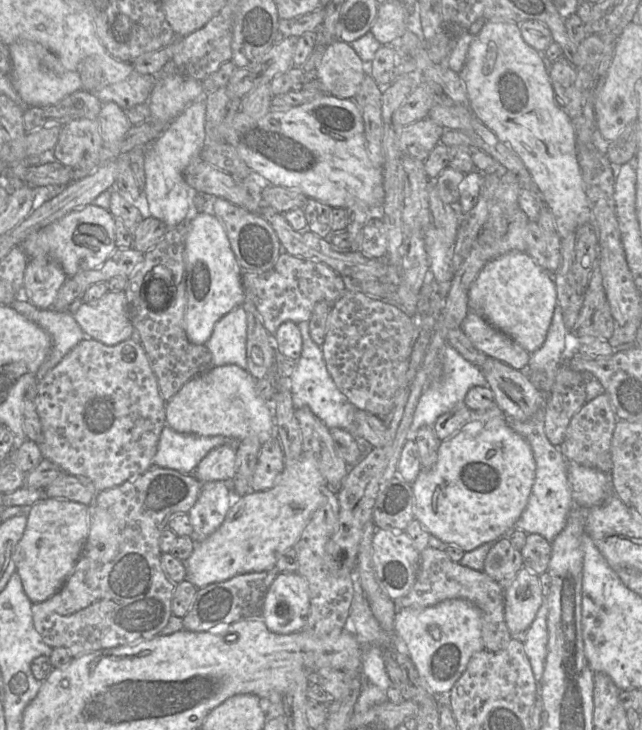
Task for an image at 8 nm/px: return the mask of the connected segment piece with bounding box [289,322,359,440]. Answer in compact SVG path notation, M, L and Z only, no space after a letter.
M308 322L298 323L297 326L300 330L303 343L296 368L289 377L294 407L308 407L327 428L344 429L356 440L356 438L359 438L355 424L357 408L350 403L331 378L326 368L321 346L314 343L311 339Z

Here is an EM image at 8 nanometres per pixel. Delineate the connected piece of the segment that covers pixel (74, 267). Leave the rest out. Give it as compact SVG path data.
M89 204L32 233L20 246L29 259L48 255L61 265L68 277L74 276L100 267L118 249L115 245L115 218L109 210Z

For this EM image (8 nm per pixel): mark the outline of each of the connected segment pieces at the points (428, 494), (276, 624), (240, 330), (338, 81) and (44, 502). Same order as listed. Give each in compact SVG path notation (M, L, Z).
M508 425L500 428L480 427L477 432L457 431L449 438L440 441L438 459L435 465L430 469L421 469L416 480L411 484L414 495L414 517L431 535L436 536L445 543L457 545L465 552L472 551L478 546L490 541L499 541L500 536L514 526L524 511L534 484L535 471L536 464L530 445Z
M297 572L279 573L267 591L262 617L271 632L291 634L304 627L309 609L307 581Z
M242 306L225 314L214 325L205 343L212 355L214 367L235 364L247 370L247 315Z
M338 39L326 47L314 75L326 93L354 100L365 71L351 45Z
M44 498L28 509L27 524L14 553L16 573L33 604L52 597L69 579L89 535L88 506L67 499Z

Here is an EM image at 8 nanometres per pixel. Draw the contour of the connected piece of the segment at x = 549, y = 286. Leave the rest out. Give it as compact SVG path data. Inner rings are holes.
M510 251L489 261L468 292L469 310L510 337L529 354L545 341L557 306L553 274L541 268L528 254Z

